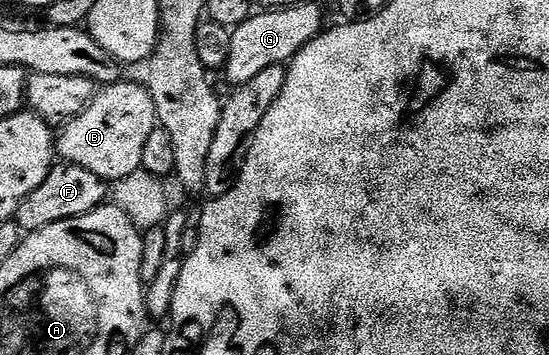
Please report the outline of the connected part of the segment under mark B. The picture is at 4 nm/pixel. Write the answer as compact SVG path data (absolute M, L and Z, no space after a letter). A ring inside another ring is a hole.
M123 79L99 88L97 97L80 115L61 126L56 137L56 153L65 164L84 167L92 175L113 183L142 167L148 135L159 128L156 103L145 84Z

